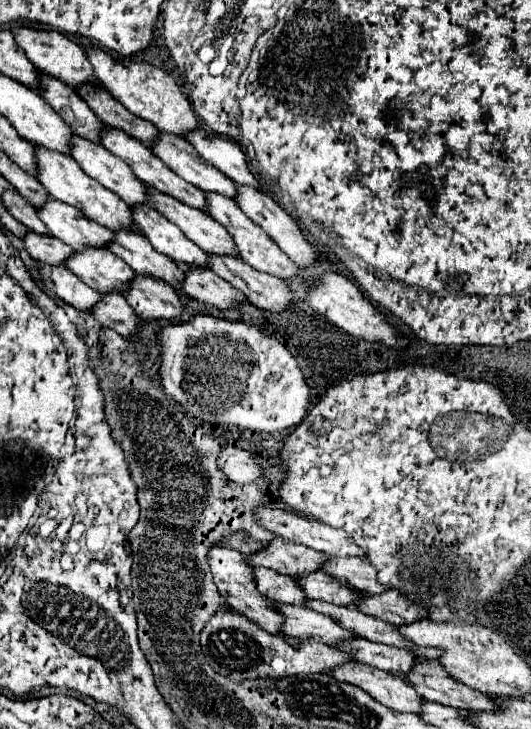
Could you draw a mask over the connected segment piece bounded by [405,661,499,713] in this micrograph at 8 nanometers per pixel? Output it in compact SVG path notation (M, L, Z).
M419 661L417 667L405 675L405 679L417 687L417 693L425 697L425 701L435 701L467 711L499 711L499 705L489 695L473 691L471 687L453 679L439 661Z

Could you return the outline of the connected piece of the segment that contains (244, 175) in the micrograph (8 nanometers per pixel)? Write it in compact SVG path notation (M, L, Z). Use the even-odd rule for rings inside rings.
M197 129L193 131L193 135L189 135L189 143L197 149L197 153L205 161L215 165L221 173L225 173L237 185L247 185L261 191L261 185L249 171L247 159L237 143L227 141L223 137L215 137L215 139L205 139L205 137L207 133L203 129Z

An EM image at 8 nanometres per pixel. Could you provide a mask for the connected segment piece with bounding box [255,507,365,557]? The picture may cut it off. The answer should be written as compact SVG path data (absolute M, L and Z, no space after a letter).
M259 507L255 519L259 525L273 531L275 535L285 537L293 543L303 543L329 557L365 557L365 551L355 545L355 541L345 535L345 531L329 527L325 523L309 521L281 509L267 507Z

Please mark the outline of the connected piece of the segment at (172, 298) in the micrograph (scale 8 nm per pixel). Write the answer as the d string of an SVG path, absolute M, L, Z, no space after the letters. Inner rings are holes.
M135 275L131 289L125 293L125 299L145 321L173 321L183 313L181 299L167 283L153 281L143 275Z

